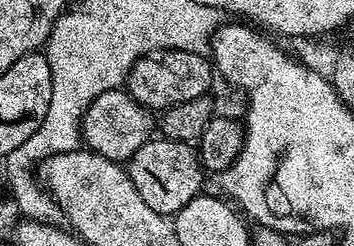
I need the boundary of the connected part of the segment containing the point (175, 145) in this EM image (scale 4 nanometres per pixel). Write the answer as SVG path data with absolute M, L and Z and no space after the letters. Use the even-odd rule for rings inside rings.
M152 137L145 145L141 145L141 149L137 149L137 153L133 153L125 170L130 175L137 193L141 193L141 201L145 201L149 209L168 217L174 217L204 190L203 165L199 162L198 150L190 142Z

